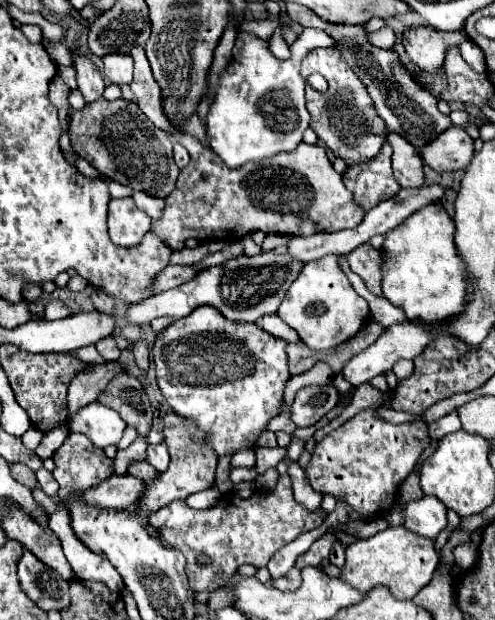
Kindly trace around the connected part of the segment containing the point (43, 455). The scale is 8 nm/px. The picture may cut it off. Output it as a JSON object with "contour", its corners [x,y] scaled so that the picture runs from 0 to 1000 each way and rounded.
{"contour":[[[113,689],[109,695],[93,698],[89,708],[85,708],[77,724],[73,724],[73,734],[81,740],[97,740],[109,734],[109,727],[129,715],[129,708],[137,705],[137,689]]]}

